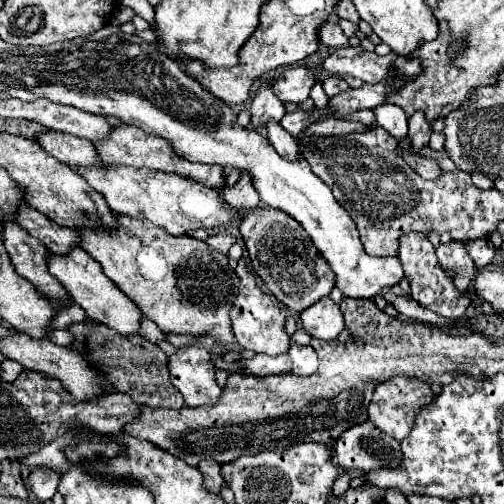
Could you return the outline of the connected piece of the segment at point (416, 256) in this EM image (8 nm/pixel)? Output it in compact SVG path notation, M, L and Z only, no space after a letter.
M416 231L404 235L400 239L400 249L398 249L398 257L402 261L402 267L404 267L404 275L406 279L410 281L410 287L412 287L412 297L426 309L438 313L438 315L444 315L452 321L460 321L466 313L466 309L470 307L470 291L460 291L452 277L442 269L442 265L438 263L438 257L436 257L436 251L434 251L434 245L430 243L428 235L420 235Z

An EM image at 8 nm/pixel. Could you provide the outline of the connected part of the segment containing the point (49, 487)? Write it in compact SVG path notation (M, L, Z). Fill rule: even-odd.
M36 469L30 473L30 489L40 503L54 497L54 493L58 491L58 483L60 475L54 469Z

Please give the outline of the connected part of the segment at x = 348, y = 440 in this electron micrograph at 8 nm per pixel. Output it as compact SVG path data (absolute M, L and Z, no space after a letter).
M366 421L362 425L350 427L340 435L340 439L336 441L336 459L344 471L372 471L380 467L398 467L400 443L394 437L380 433L370 421Z

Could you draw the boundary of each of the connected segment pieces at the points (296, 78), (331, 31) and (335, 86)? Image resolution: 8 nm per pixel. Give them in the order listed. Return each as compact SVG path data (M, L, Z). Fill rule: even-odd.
M298 67L280 73L280 77L274 79L272 89L276 91L276 97L282 99L282 103L286 101L302 103L304 99L308 99L308 93L314 83L316 83L316 75L310 69Z
M328 21L324 23L324 27L320 27L320 43L326 47L342 47L348 43L348 37L344 37L336 21Z
M330 75L330 77L326 77L326 79L324 79L324 91L326 91L326 95L328 95L328 97L334 97L334 95L338 95L338 93L346 91L346 89L348 89L348 83L346 83L342 77Z

